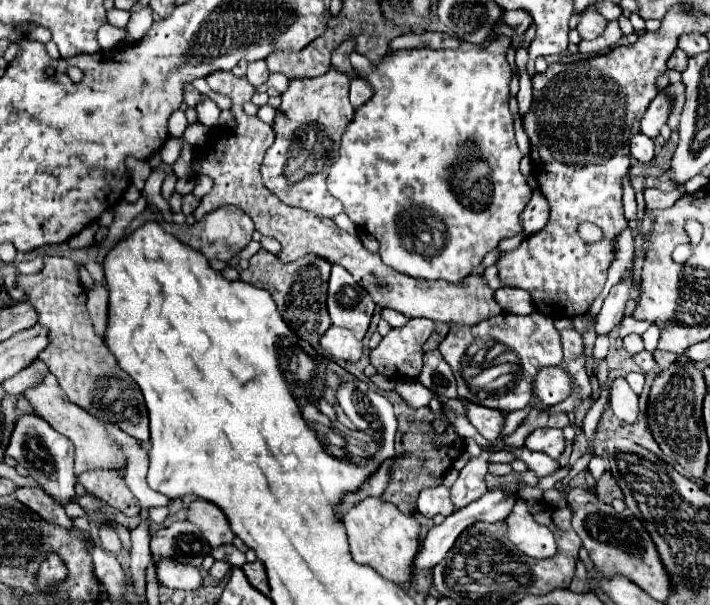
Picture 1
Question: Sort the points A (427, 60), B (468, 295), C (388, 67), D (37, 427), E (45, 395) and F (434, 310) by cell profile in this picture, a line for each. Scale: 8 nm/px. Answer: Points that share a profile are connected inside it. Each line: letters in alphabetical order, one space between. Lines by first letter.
A C
B F
D
E

